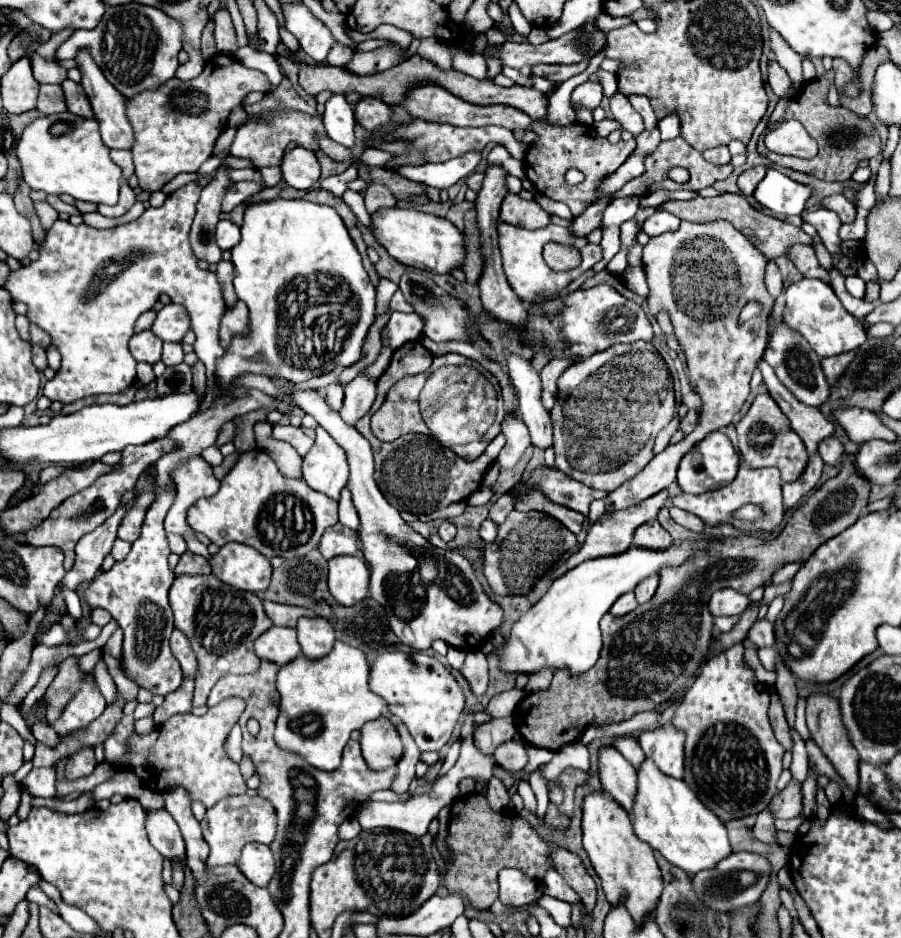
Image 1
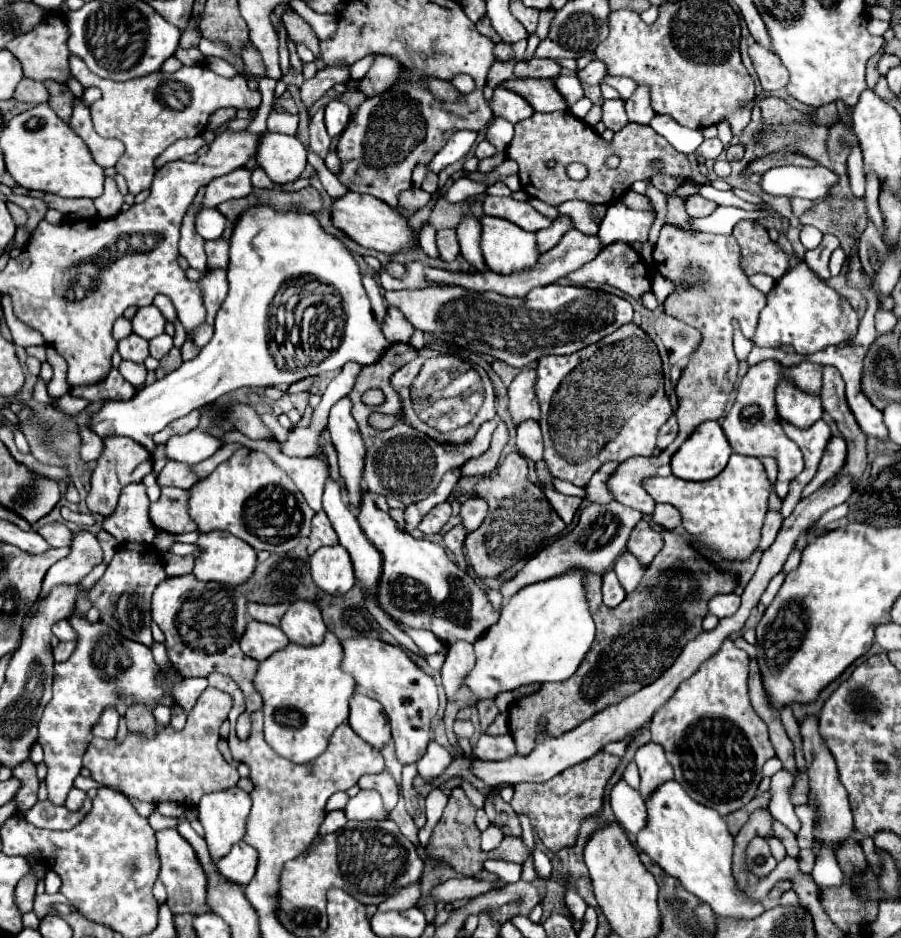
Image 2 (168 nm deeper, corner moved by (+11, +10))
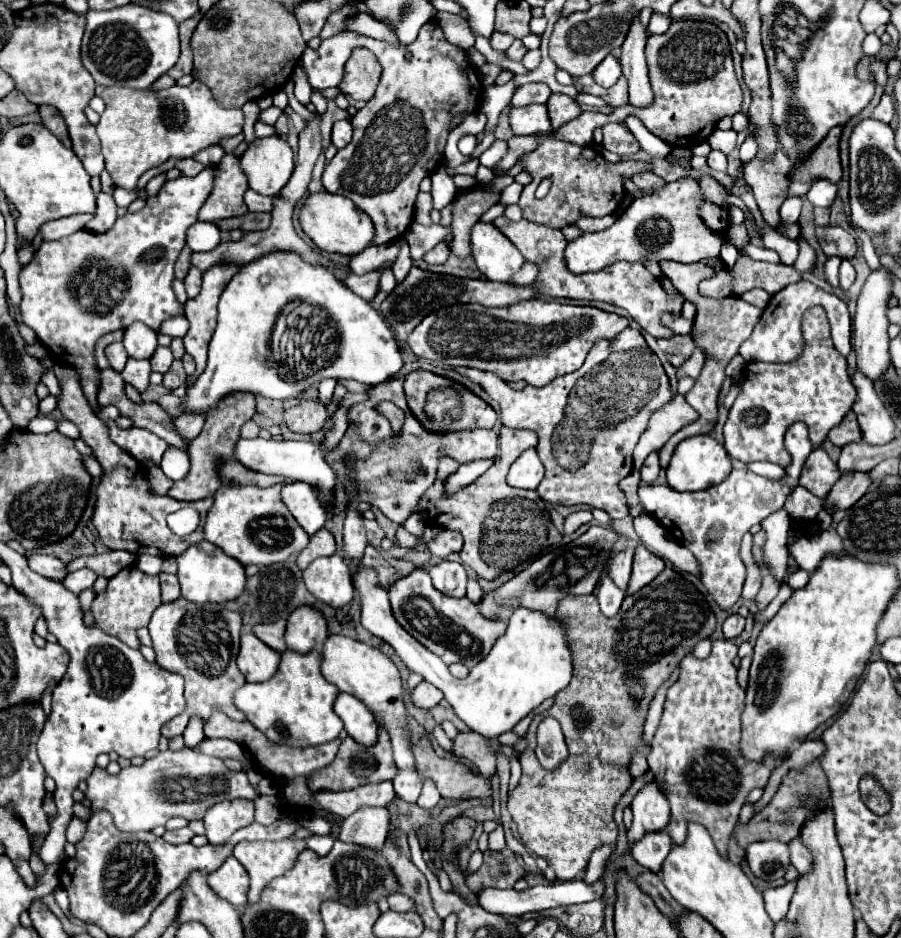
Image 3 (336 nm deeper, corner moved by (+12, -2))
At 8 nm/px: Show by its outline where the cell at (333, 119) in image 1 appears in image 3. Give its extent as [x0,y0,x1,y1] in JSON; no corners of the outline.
[332,120,352,150]

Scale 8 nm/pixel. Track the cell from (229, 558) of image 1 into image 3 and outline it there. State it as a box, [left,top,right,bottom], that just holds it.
[176,540,246,604]

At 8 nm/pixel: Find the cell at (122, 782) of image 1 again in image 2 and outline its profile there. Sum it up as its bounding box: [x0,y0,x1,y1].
[65,788,85,812]

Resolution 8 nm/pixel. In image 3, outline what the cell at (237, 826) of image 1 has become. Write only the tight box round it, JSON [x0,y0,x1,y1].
[204,800,254,846]

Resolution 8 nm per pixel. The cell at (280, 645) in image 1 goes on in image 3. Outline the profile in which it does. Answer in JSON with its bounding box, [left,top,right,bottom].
[238,632,280,682]

